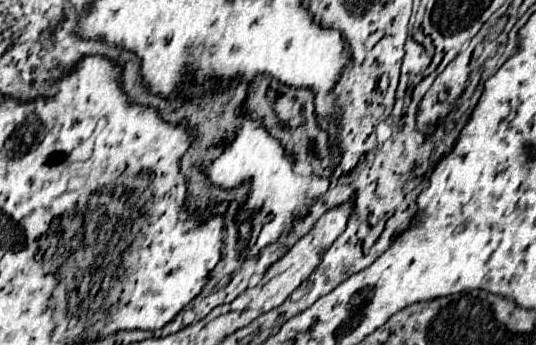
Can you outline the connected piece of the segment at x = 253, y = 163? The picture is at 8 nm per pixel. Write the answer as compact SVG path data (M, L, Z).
M243 114L241 122L243 122L241 132L237 134L237 138L229 146L229 150L225 154L221 154L219 160L215 160L209 166L207 174L209 174L209 180L213 184L217 184L225 190L241 184L243 180L253 180L253 192L249 194L247 206L249 208L259 208L263 204L263 206L267 206L269 212L275 214L273 222L263 226L255 246L247 250L247 256L251 256L251 254L257 254L259 248L267 246L269 242L277 240L283 232L287 232L291 228L293 216L303 214L307 210L307 206L329 188L329 182L321 180L321 178L313 178L313 176L311 178L295 176L293 170L291 170L289 160L283 154L283 148L279 146L279 142L275 138L269 138L269 134L249 114Z

